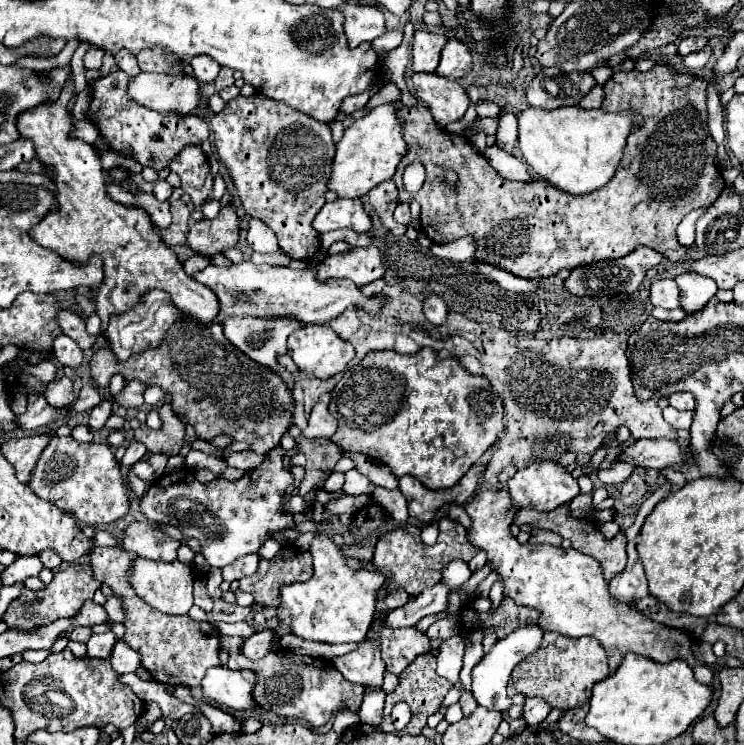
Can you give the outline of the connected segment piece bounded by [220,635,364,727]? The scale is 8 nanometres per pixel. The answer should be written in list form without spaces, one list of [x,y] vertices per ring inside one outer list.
[[[220,635],[220,645],[224,651],[228,651],[228,667],[230,669],[252,669],[258,673],[260,683],[256,683],[254,697],[262,709],[268,709],[276,715],[284,717],[294,717],[294,719],[304,719],[312,727],[324,725],[336,711],[340,709],[350,709],[358,711],[362,697],[364,697],[364,687],[344,679],[340,671],[332,665],[330,659],[322,657],[304,657],[296,655],[292,651],[282,649],[280,653],[266,655],[264,659],[258,661],[248,661],[240,653],[240,637],[230,637],[230,635]]]

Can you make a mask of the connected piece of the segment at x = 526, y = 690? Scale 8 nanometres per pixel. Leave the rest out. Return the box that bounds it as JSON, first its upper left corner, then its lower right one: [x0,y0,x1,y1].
[512,633,608,711]

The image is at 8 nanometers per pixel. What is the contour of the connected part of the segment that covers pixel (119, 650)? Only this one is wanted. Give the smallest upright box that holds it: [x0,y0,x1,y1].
[110,639,140,673]

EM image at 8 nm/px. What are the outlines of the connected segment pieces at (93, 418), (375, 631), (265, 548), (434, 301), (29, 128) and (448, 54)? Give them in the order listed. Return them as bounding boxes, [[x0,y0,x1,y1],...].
[[88,401,112,431],[366,613,438,675],[258,538,282,559],[424,295,448,325],[16,75,296,455],[436,39,472,79]]

